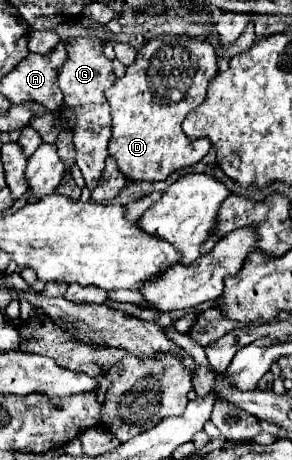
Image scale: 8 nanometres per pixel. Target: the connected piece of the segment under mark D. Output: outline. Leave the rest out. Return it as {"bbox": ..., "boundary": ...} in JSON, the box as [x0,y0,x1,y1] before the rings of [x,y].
{"bbox":[105,36,217,180],"boundary":[[[155,36],[139,50],[123,78],[117,78],[105,96],[111,104],[113,136],[109,154],[131,180],[165,180],[171,172],[197,164],[211,148],[209,138],[191,140],[181,130],[185,116],[207,94],[209,80],[217,74],[215,48],[199,36]]]}

